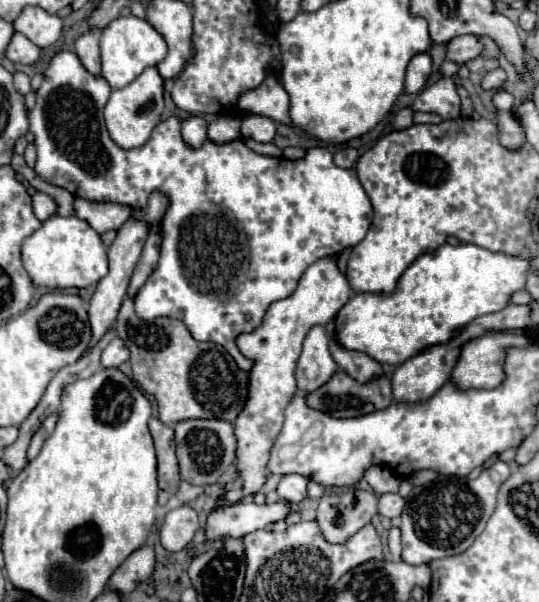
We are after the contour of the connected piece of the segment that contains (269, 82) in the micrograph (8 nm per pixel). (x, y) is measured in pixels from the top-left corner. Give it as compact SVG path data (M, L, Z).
M268 72L258 88L242 92L236 100L236 108L244 114L260 114L272 118L274 122L290 124L288 94L274 72Z

